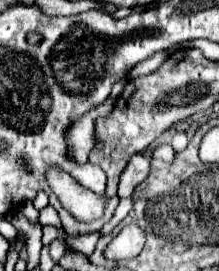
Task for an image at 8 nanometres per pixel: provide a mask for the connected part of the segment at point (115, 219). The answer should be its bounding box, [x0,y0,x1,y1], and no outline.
[102,199,132,235]

